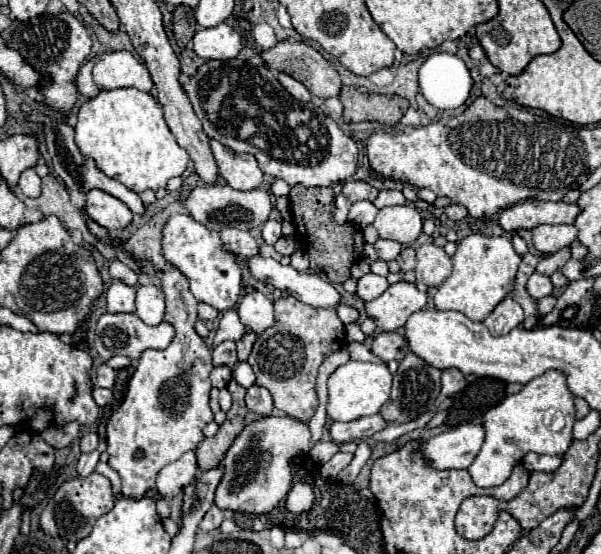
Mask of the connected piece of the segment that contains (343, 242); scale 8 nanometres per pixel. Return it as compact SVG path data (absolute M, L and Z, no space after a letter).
M294 185L288 199L292 201L292 219L296 225L298 247L304 253L308 253L312 271L324 269L332 283L344 283L350 277L350 267L360 259L360 253L364 253L366 241L364 241L362 229L350 223L338 225L334 221L332 211L334 211L335 194L332 187Z

